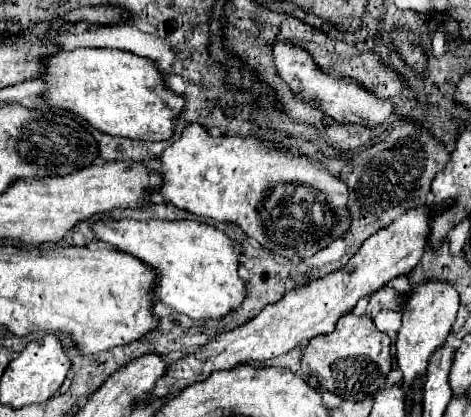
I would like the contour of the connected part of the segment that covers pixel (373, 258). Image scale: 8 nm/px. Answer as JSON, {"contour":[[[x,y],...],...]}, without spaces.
{"contour":[[[430,206],[406,210],[392,224],[372,234],[362,244],[362,248],[350,258],[346,268],[332,272],[326,278],[314,280],[302,288],[290,290],[280,302],[266,306],[254,320],[246,322],[244,326],[234,328],[230,332],[222,332],[214,336],[208,344],[204,344],[200,350],[170,362],[166,374],[154,386],[154,398],[164,398],[174,392],[182,392],[186,386],[206,380],[216,370],[232,370],[238,364],[264,362],[268,358],[282,356],[304,340],[312,340],[314,336],[332,332],[338,318],[348,314],[360,298],[374,294],[392,278],[412,272],[428,244],[432,212],[434,208]]]}

